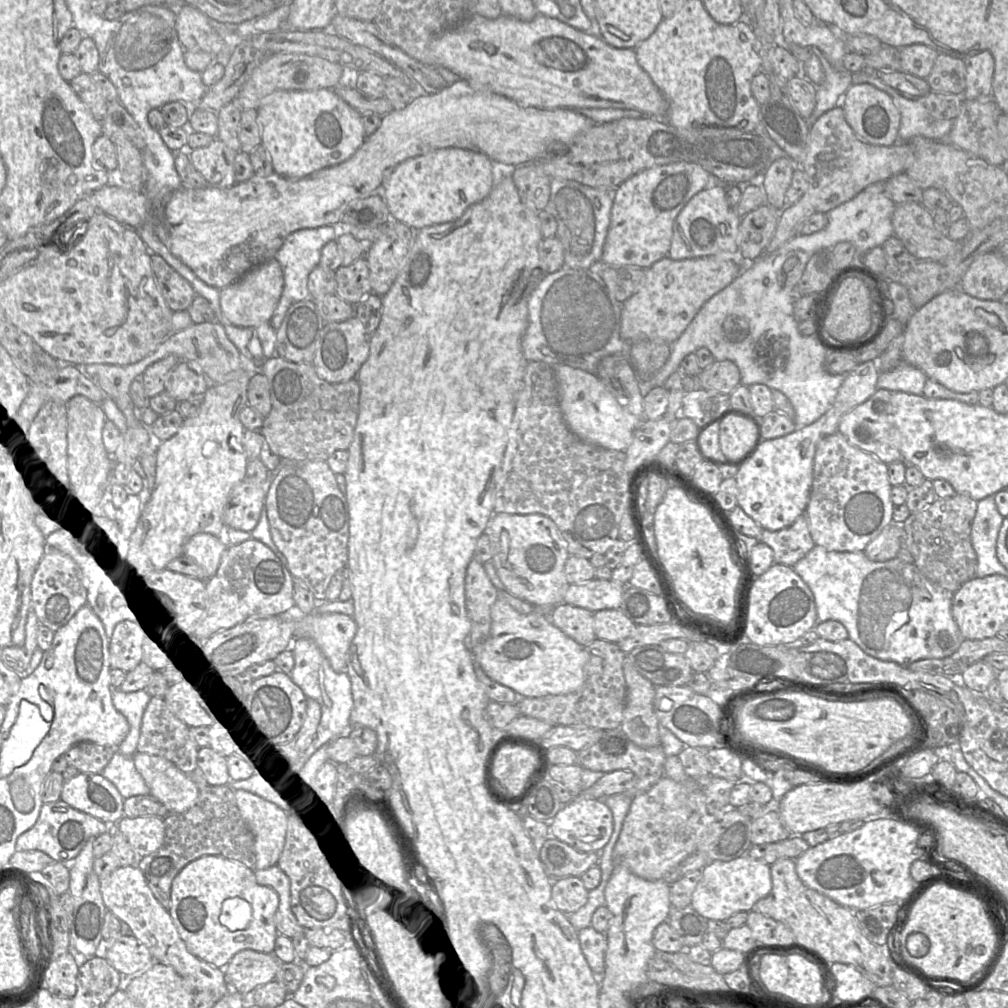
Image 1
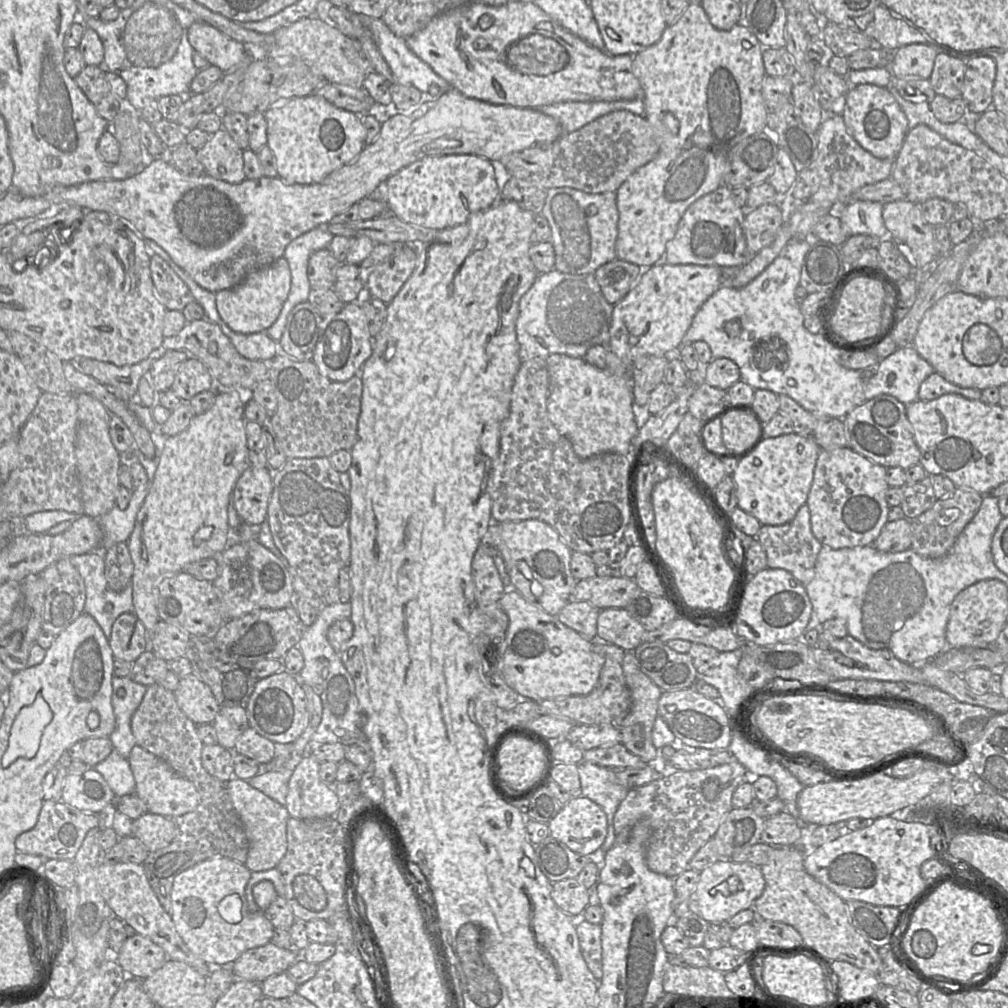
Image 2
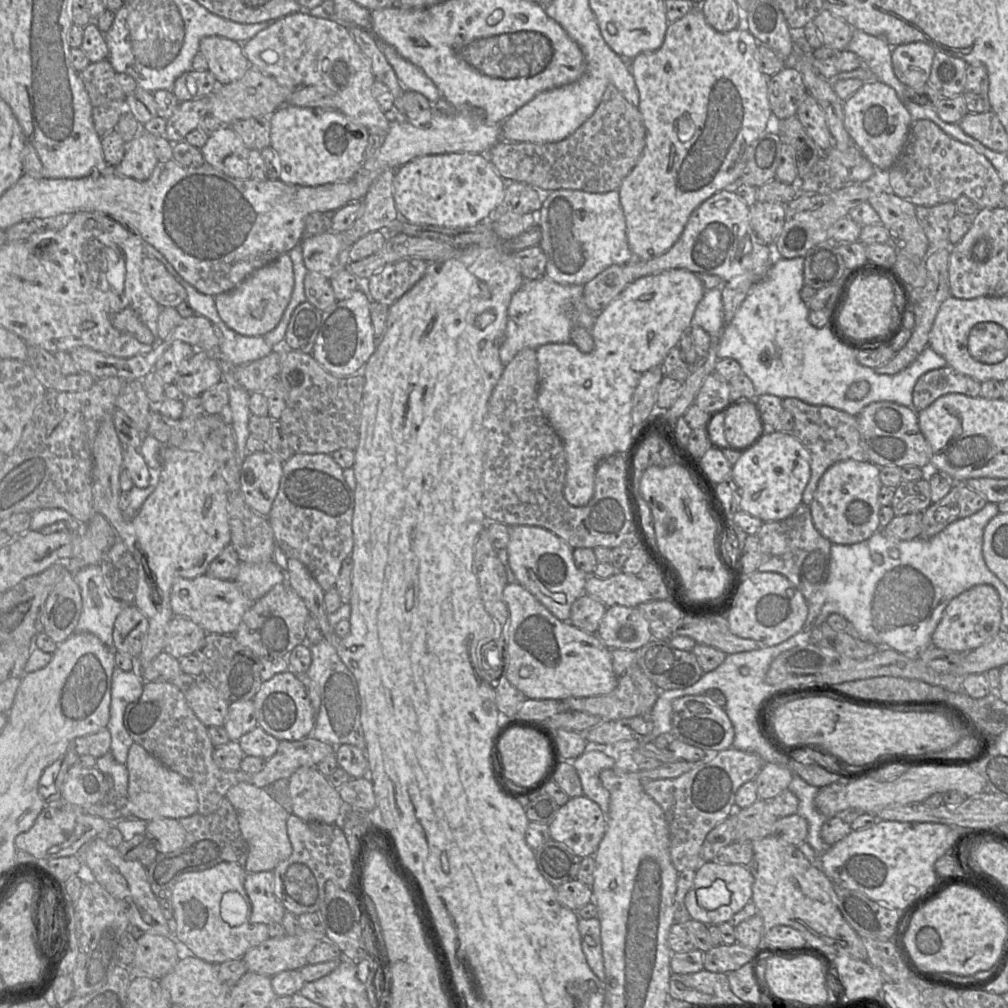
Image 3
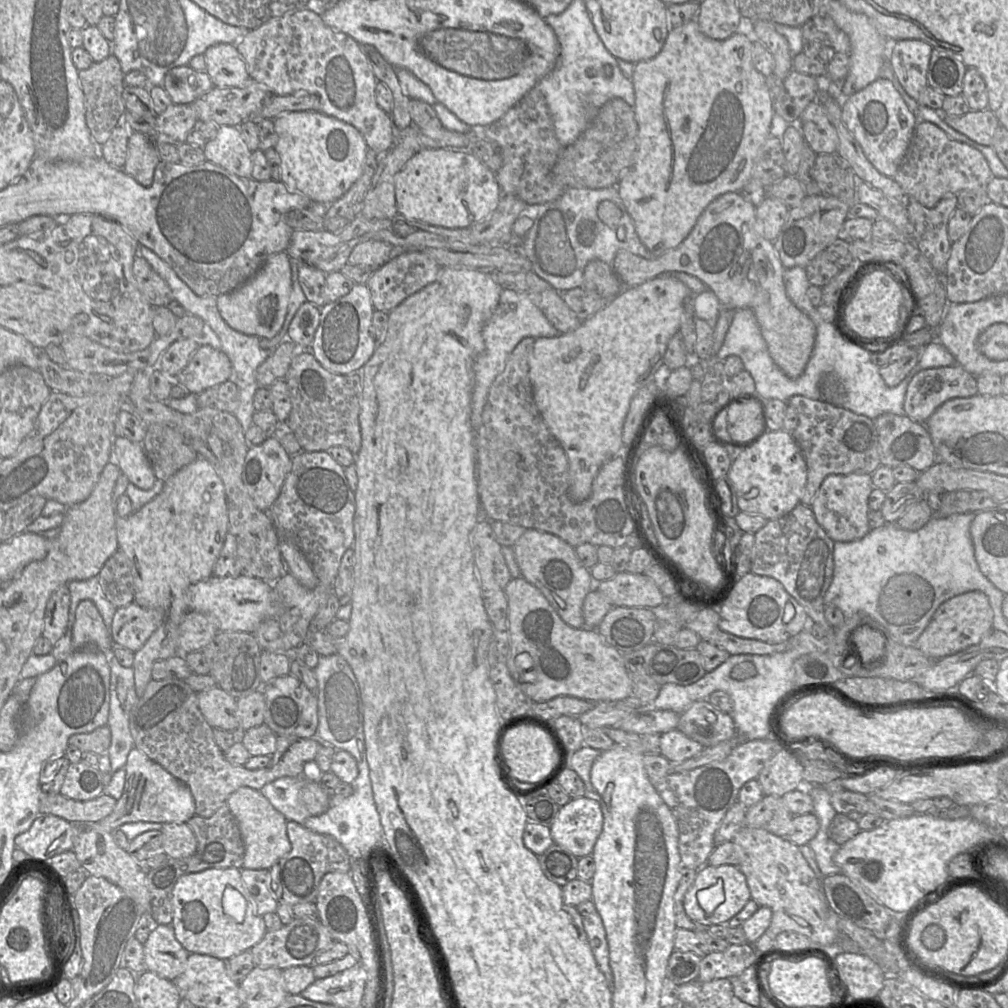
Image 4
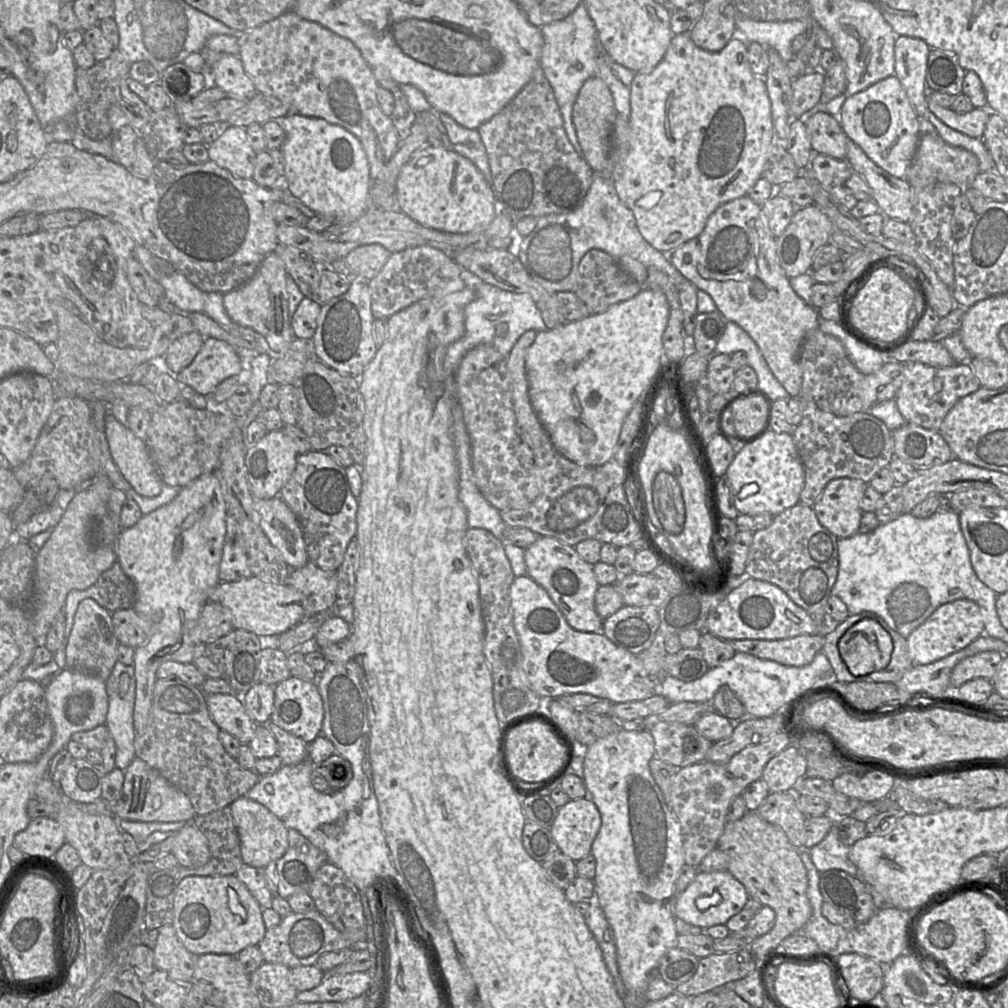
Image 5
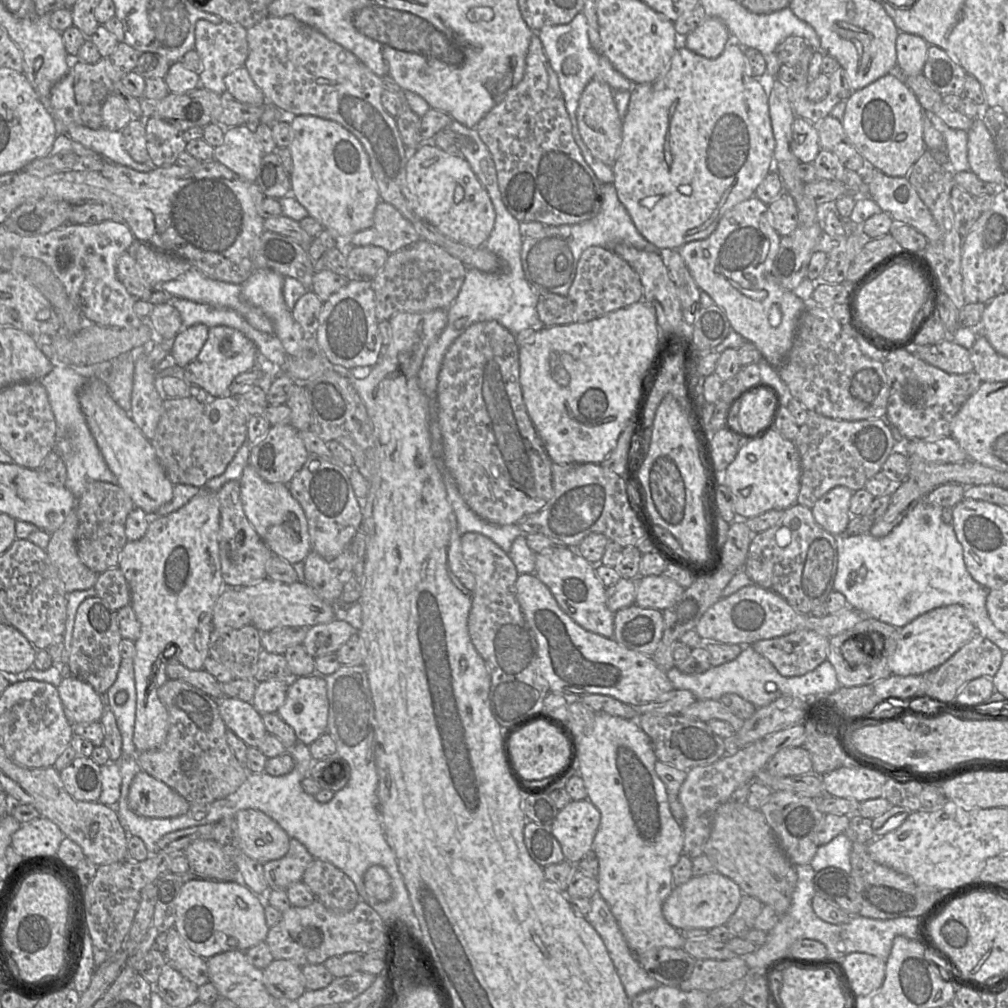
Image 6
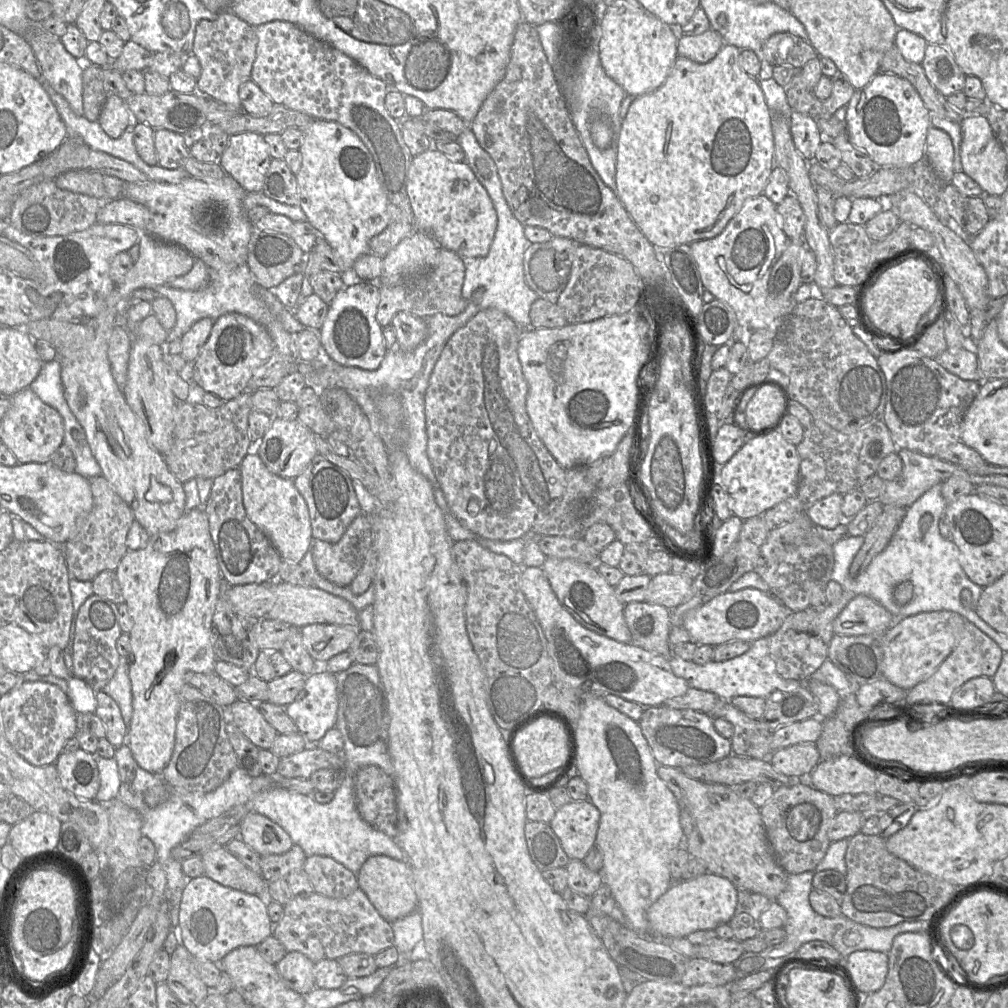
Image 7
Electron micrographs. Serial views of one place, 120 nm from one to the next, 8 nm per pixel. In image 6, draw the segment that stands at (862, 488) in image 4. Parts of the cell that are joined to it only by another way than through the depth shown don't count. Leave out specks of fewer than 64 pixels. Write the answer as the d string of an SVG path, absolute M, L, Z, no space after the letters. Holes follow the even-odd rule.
M845 486L828 491L811 508L815 521L830 534L843 536L852 517L849 511L852 495L853 491Z

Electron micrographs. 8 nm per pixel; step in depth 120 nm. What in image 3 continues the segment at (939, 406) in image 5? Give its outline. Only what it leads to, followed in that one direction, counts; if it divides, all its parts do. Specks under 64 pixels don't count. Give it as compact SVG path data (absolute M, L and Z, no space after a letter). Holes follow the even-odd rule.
M948 365L930 370L923 374L914 386L912 408L919 412L948 393L978 397L981 394L981 383L969 376L957 373Z

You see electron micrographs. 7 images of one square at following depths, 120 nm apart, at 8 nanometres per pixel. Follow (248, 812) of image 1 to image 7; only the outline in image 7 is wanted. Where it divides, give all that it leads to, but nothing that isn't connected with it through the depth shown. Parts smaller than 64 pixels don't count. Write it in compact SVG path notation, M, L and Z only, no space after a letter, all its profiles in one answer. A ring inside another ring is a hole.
M249 812L239 825L239 838L260 856L284 854L294 844L277 823L257 812Z

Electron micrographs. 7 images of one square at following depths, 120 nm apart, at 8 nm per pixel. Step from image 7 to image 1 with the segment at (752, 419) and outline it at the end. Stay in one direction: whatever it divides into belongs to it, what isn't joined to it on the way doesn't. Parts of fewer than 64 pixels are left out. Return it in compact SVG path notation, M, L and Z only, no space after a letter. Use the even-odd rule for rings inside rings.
M736 415L727 416L719 423L719 443L725 461L736 462L751 449L756 442L755 425Z

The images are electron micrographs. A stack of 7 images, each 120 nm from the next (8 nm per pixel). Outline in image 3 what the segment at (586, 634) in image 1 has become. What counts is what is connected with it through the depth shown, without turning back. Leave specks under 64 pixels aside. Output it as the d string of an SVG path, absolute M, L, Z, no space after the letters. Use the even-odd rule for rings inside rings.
M583 593L571 606L569 622L585 632L597 634L606 610L601 601Z

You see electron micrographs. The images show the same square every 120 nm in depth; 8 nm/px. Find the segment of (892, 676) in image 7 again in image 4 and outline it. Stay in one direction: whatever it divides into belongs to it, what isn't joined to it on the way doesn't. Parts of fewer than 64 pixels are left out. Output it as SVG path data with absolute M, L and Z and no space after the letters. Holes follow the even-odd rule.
M972 591L942 603L915 643L915 647L931 659L942 659L978 644L993 630L994 613L986 594Z

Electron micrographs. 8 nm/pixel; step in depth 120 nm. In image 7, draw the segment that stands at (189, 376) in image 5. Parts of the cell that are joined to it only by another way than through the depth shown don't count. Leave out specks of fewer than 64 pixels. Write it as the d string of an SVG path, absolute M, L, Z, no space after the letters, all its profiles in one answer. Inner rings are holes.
M226 313L214 320L209 338L193 364L193 380L205 392L227 401L247 391L253 374L275 358L273 341L262 325L252 318Z

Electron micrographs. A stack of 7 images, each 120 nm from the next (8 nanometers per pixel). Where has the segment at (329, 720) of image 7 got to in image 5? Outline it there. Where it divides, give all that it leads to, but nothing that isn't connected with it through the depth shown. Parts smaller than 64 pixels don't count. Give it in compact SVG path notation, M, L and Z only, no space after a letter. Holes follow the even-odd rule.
M295 676L274 686L274 709L270 722L301 738L307 744L313 742L321 734L324 719L324 707L315 681L306 681Z

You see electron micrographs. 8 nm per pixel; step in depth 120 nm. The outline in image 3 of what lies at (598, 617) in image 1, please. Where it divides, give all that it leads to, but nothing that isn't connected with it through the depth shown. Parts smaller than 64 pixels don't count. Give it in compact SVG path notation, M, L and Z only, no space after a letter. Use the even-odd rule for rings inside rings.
M607 607L597 635L609 649L636 651L652 639L648 620L638 607Z

